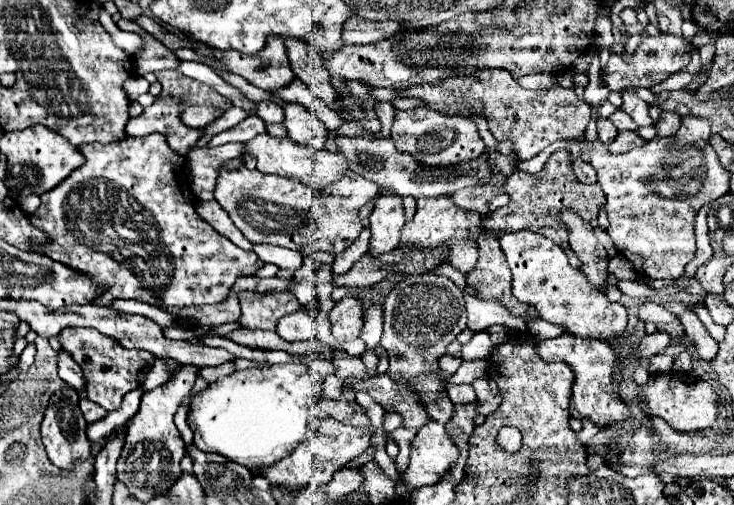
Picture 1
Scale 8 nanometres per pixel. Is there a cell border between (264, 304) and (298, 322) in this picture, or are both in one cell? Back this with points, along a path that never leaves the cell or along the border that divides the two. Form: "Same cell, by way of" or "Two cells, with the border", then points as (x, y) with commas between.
Two cells, with the border (276, 331), (279, 319), (282, 319), (283, 317), (285, 317), (285, 315), (290, 315), (294, 312), (302, 310), (304, 306)

